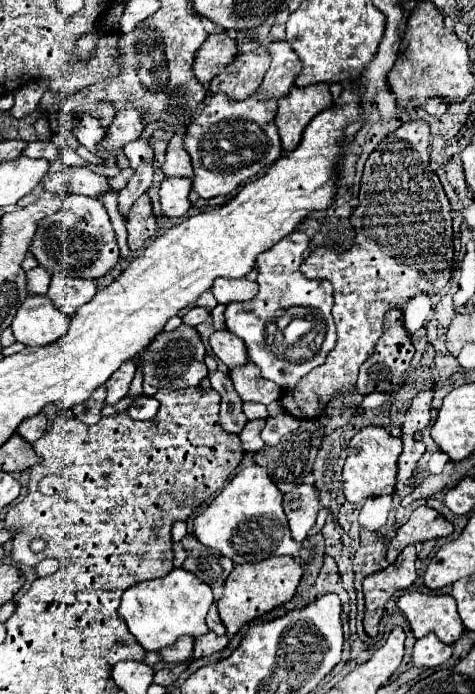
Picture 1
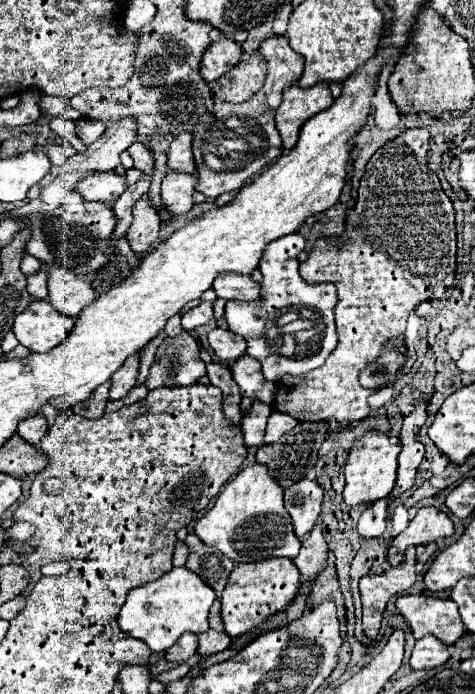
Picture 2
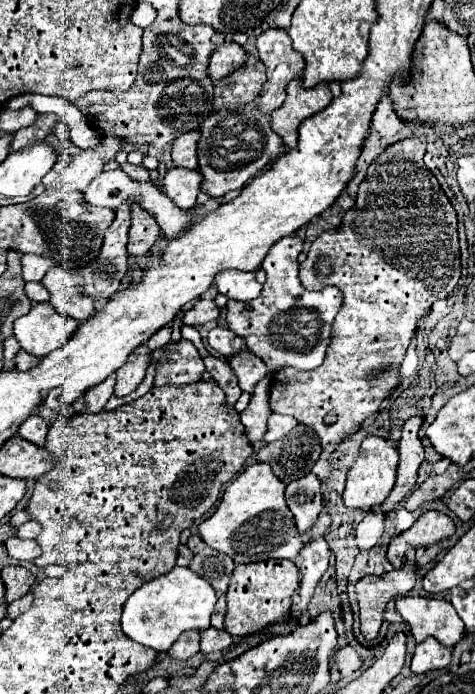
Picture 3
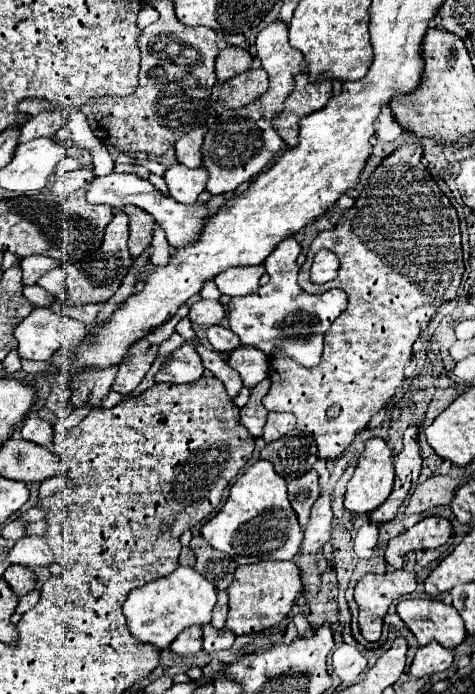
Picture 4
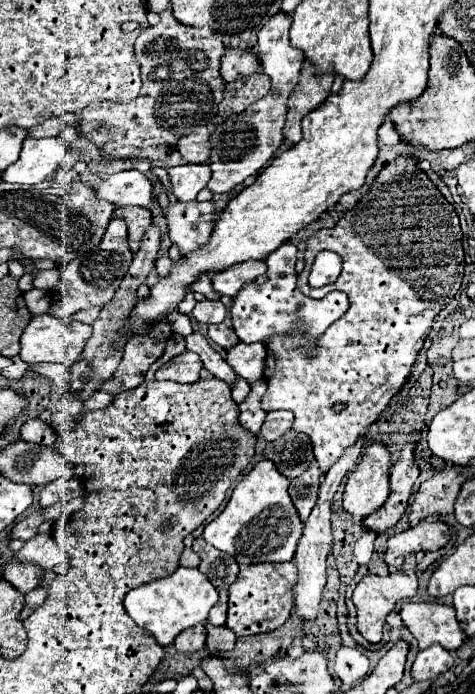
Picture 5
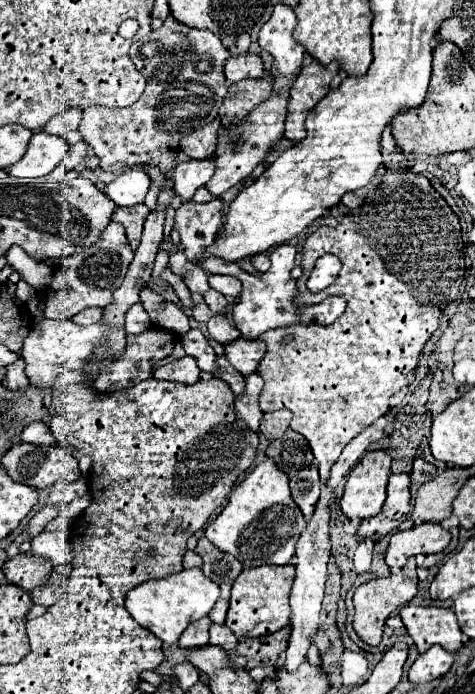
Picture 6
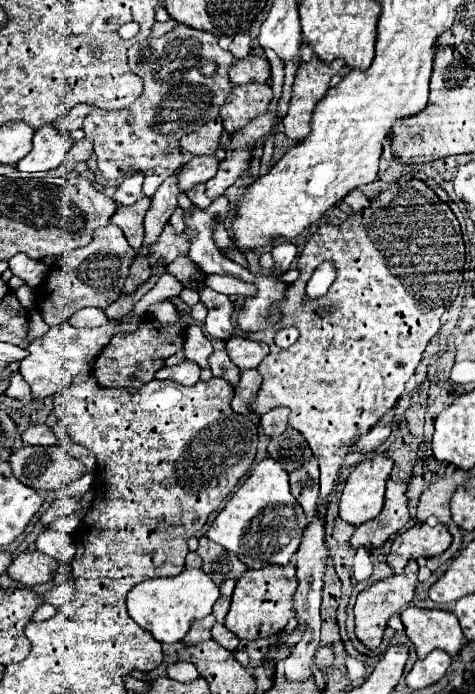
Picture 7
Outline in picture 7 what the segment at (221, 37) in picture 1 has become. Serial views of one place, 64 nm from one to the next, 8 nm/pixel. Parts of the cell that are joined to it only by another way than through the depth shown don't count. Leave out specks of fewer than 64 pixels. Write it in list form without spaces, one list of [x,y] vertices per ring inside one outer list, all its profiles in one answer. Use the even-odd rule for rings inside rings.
[[[250,54],[248,58],[236,60],[236,64],[228,70],[230,80],[234,84],[248,84],[248,82],[268,82],[270,80],[270,64],[266,58]]]

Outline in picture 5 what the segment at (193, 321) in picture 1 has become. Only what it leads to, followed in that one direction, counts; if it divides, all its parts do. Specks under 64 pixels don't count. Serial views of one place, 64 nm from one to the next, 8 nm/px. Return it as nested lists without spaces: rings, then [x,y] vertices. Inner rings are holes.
[[[212,300],[196,302],[192,310],[192,318],[196,318],[202,324],[220,324],[224,316],[226,316],[226,306],[220,300],[218,302],[212,302]]]

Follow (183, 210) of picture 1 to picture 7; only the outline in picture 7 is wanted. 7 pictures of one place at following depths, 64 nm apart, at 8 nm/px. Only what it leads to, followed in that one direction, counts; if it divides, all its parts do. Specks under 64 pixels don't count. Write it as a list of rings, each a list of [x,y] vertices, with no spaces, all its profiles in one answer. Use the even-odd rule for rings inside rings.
[[[194,156],[190,162],[186,162],[176,178],[178,178],[178,188],[180,192],[188,192],[198,184],[206,184],[218,170],[218,158],[216,156]]]

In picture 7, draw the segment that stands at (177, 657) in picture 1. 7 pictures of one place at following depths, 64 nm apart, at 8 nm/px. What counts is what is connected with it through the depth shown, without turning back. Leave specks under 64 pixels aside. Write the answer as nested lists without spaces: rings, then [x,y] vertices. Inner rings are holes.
[[[210,614],[210,616],[204,616],[202,620],[196,620],[192,626],[190,626],[190,630],[188,630],[188,634],[184,636],[184,640],[182,640],[182,644],[184,646],[192,646],[192,644],[200,644],[200,642],[206,642],[206,640],[210,640],[210,628],[214,626],[214,616]]]

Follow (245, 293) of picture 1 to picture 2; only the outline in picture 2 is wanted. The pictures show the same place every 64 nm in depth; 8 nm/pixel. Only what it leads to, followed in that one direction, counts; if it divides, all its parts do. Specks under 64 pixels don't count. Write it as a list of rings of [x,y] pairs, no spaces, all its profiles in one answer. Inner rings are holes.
[[[219,274],[212,284],[218,298],[224,300],[256,300],[260,296],[260,284],[250,275]]]

